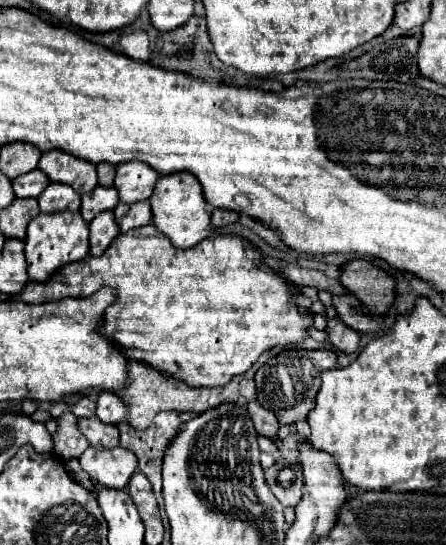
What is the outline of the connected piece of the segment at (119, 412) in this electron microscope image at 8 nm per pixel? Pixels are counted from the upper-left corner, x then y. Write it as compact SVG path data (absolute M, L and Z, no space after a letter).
M99 393L99 399L97 399L97 417L103 423L117 425L117 423L121 423L121 421L125 421L129 417L129 407L115 393Z

